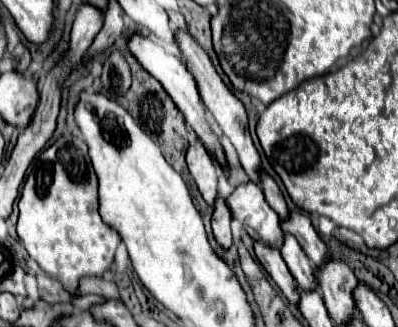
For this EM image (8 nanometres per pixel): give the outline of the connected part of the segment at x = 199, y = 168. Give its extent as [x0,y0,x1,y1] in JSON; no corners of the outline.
[186,138,218,204]

